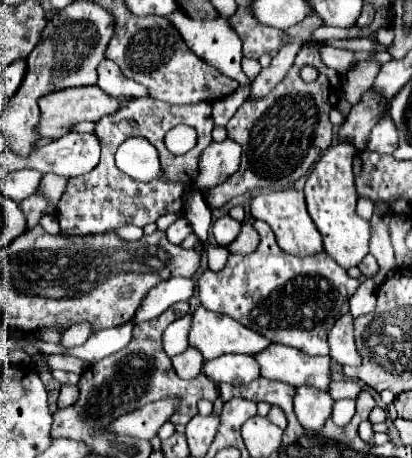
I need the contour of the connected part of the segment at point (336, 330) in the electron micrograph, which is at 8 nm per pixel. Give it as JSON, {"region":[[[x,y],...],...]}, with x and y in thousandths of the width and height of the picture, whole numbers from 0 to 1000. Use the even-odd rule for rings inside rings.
{"region":[[[835,686],[816,699],[816,707],[806,712],[801,729],[796,729],[796,751],[801,751],[801,777],[820,790],[820,795],[845,795],[845,799],[869,799],[879,790],[874,773],[864,769],[859,755],[859,694],[850,694],[850,686]]]}

